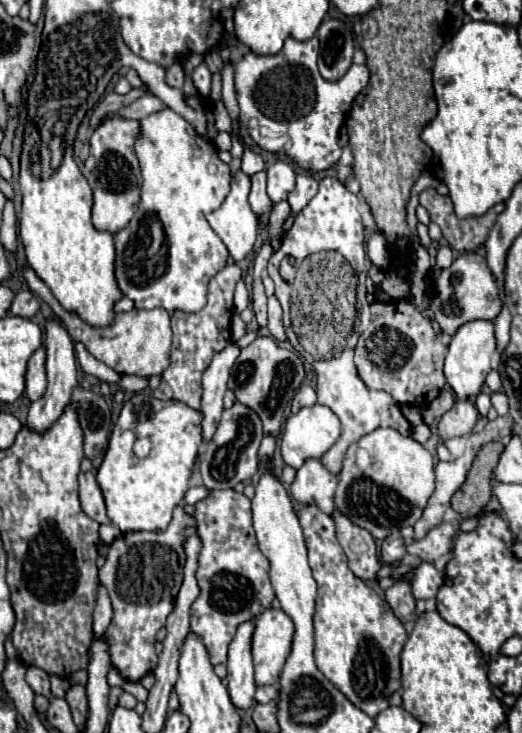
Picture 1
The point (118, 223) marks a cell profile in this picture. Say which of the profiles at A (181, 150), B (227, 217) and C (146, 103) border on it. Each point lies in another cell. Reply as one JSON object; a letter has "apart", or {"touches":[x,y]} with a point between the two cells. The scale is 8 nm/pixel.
{"A":{"touches":[142,180]},"B":"apart","C":{"touches":[127,118]}}

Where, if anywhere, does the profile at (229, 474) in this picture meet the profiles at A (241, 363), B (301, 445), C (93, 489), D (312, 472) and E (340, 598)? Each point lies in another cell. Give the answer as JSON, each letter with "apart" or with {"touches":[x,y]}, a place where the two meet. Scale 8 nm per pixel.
{"A":{"touches":[253,412]},"B":"apart","C":"apart","D":"apart","E":"apart"}

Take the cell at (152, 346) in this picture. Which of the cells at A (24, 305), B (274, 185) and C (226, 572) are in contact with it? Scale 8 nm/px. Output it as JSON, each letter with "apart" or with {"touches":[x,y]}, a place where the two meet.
{"A":{"touches":[33,292]},"B":"apart","C":"apart"}

